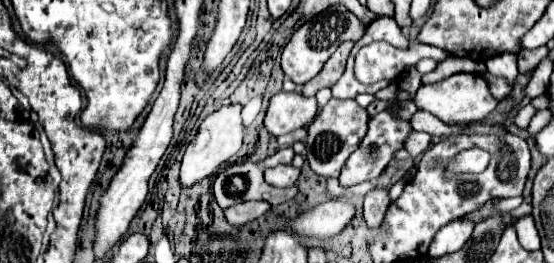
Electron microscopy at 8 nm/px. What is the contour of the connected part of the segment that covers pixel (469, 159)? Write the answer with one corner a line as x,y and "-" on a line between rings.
480,148
464,150
448,164
446,176
456,176
456,174
464,174
464,172
470,172
470,174
482,172
488,166
488,162
490,162
490,158
488,158
486,150
480,150

